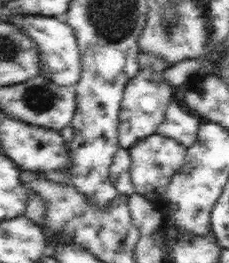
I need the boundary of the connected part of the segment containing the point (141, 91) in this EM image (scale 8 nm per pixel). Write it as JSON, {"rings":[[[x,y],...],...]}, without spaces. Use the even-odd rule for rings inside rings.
{"rings":[[[140,53],[140,68],[138,75],[134,77],[125,89],[121,105],[121,118],[118,126],[120,145],[124,148],[132,148],[142,139],[156,134],[158,126],[164,121],[166,110],[173,99],[172,88],[163,81],[161,70],[168,65],[156,62]]]}

